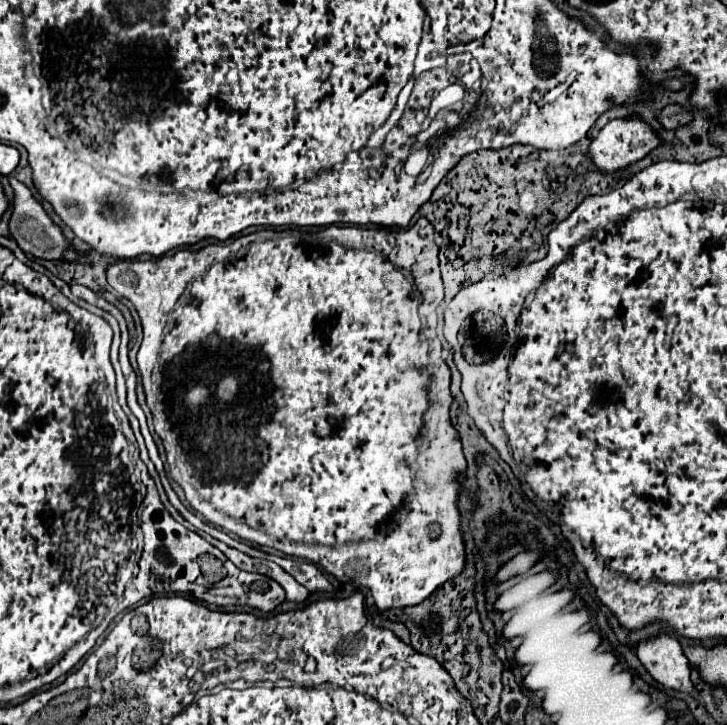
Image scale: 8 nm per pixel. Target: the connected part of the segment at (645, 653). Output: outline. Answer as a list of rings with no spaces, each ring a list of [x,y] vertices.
[[[658,636],[638,646],[638,658],[648,674],[662,686],[698,698],[690,680],[690,664],[676,638]]]

